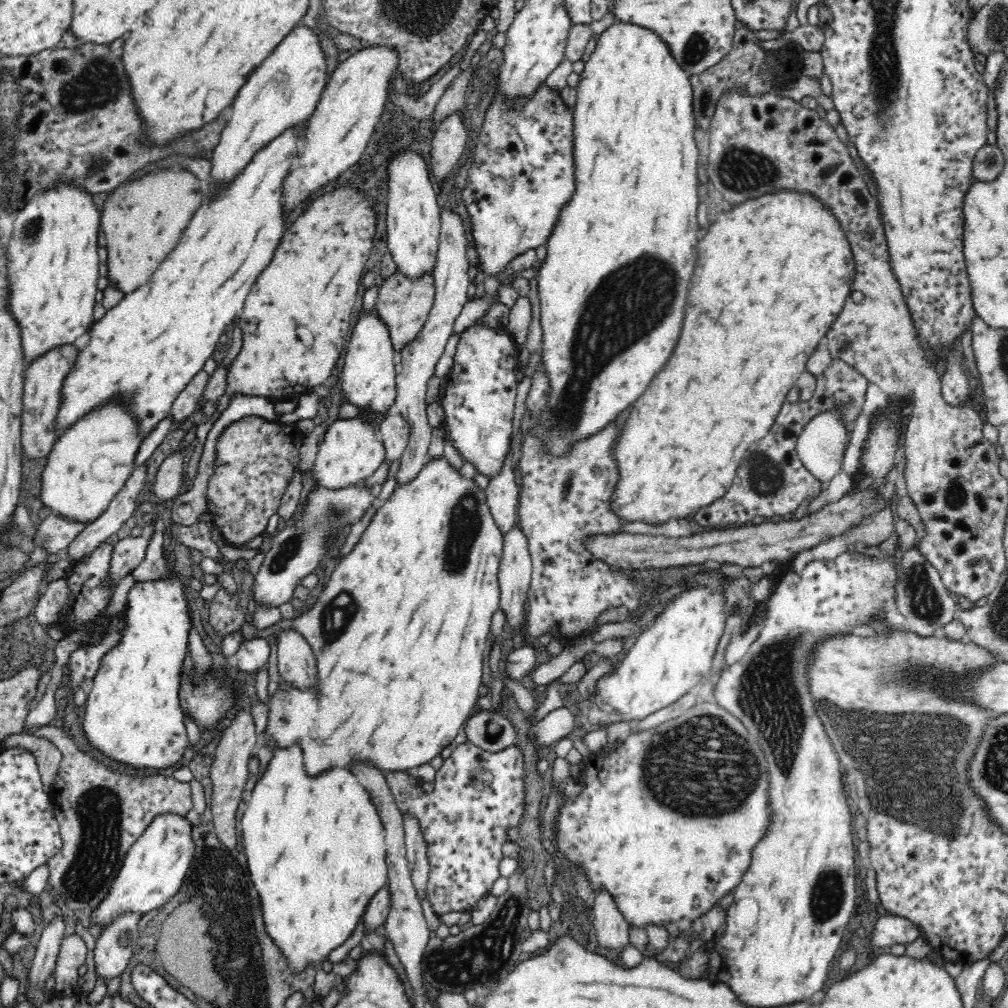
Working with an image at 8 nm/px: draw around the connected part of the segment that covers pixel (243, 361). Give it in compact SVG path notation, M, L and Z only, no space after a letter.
M343 186L339 189L334 189L321 198L313 200L311 206L300 215L282 238L280 242L280 250L276 250L276 258L272 258L272 262L268 264L268 270L264 270L264 274L260 274L256 278L255 284L252 286L251 293L246 298L243 309L240 312L239 327L243 332L243 345L238 354L237 359L232 361L230 366L230 372L227 376L226 392L219 398L218 407L220 410L224 410L230 402L230 396L241 390L242 394L250 396L266 396L272 401L290 400L292 396L300 395L300 392L304 392L304 388L310 388L310 386L316 386L316 384L322 384L330 374L336 371L335 366L337 359L340 358L342 350L344 350L343 344L346 344L346 336L350 334L350 319L352 318L352 310L356 306L358 299L357 293L359 290L358 280L362 278L362 270L364 270L364 264L370 256L370 248L373 246L372 240L374 240L374 232L376 232L376 214L374 208L370 206L368 198L364 198L364 192L350 188L350 186Z

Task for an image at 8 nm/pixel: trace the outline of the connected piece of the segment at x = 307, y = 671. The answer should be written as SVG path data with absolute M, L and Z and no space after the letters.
M288 627L277 634L278 670L281 678L300 686L316 684L316 659L303 634Z

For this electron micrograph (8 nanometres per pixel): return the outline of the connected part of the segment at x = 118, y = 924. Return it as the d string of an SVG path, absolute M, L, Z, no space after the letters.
M126 913L120 915L111 925L108 925L95 942L94 963L97 980L107 982L118 978L133 956L138 938L138 922L140 914Z

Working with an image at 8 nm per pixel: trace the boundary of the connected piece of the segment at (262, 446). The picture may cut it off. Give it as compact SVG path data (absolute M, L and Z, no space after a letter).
M246 416L228 424L216 437L216 453L212 476L206 488L208 508L212 523L224 541L234 547L244 548L247 542L265 532L268 520L279 512L285 490L300 464L300 446L306 434L295 423L282 424L258 416Z

